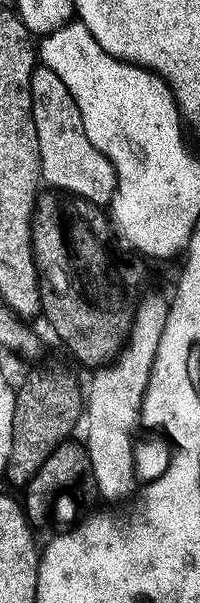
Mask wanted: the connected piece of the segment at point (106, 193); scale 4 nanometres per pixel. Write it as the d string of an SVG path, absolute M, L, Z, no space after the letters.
M41 64L34 67L30 91L32 92L32 120L36 120L36 140L42 165L41 181L45 185L47 182L48 185L55 186L55 188L50 187L55 191L67 190L68 193L75 194L78 197L75 199L81 200L83 203L93 204L99 208L105 207L105 202L109 203L115 197L120 176L115 173L114 165L108 160L108 156L104 152L100 152L100 148L96 148L96 144L92 144L92 140L88 140L88 132L84 128L84 120L80 116L80 108L76 104L72 92L68 92L64 80L60 80L60 76L56 76L56 72L52 72L52 68Z

